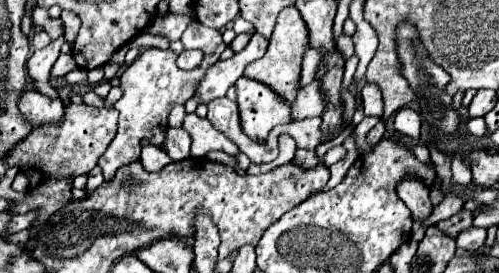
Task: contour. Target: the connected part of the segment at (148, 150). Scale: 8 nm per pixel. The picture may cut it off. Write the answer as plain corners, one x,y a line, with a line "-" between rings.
144,146
144,148
142,148
140,162
142,162
142,166
144,166
148,172
158,172
158,170
162,170
166,164
170,164
172,158
170,158
160,146

